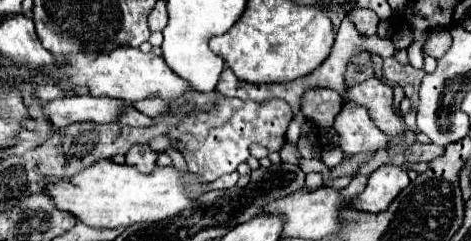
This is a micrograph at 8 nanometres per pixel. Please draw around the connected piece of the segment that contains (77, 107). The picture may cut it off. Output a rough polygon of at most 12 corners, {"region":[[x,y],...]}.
{"region":[[70,96],[44,102],[56,128],[116,122],[116,98]]}

